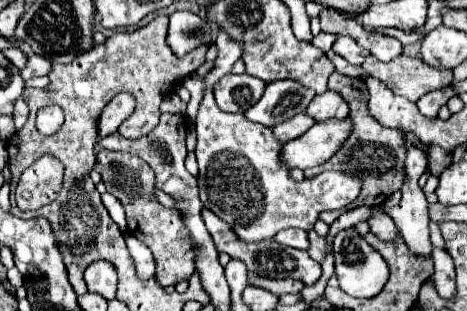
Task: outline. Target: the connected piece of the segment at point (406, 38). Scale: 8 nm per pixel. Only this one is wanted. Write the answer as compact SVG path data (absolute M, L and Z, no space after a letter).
M422 27L409 33L396 28L377 28L376 31L398 39L402 45L405 46L423 39L425 35L418 37L418 31L420 31L420 29L422 29Z

